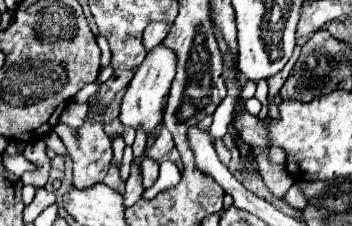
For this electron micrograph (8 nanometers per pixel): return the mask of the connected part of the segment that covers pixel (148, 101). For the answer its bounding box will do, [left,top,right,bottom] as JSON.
[119,45,177,137]

